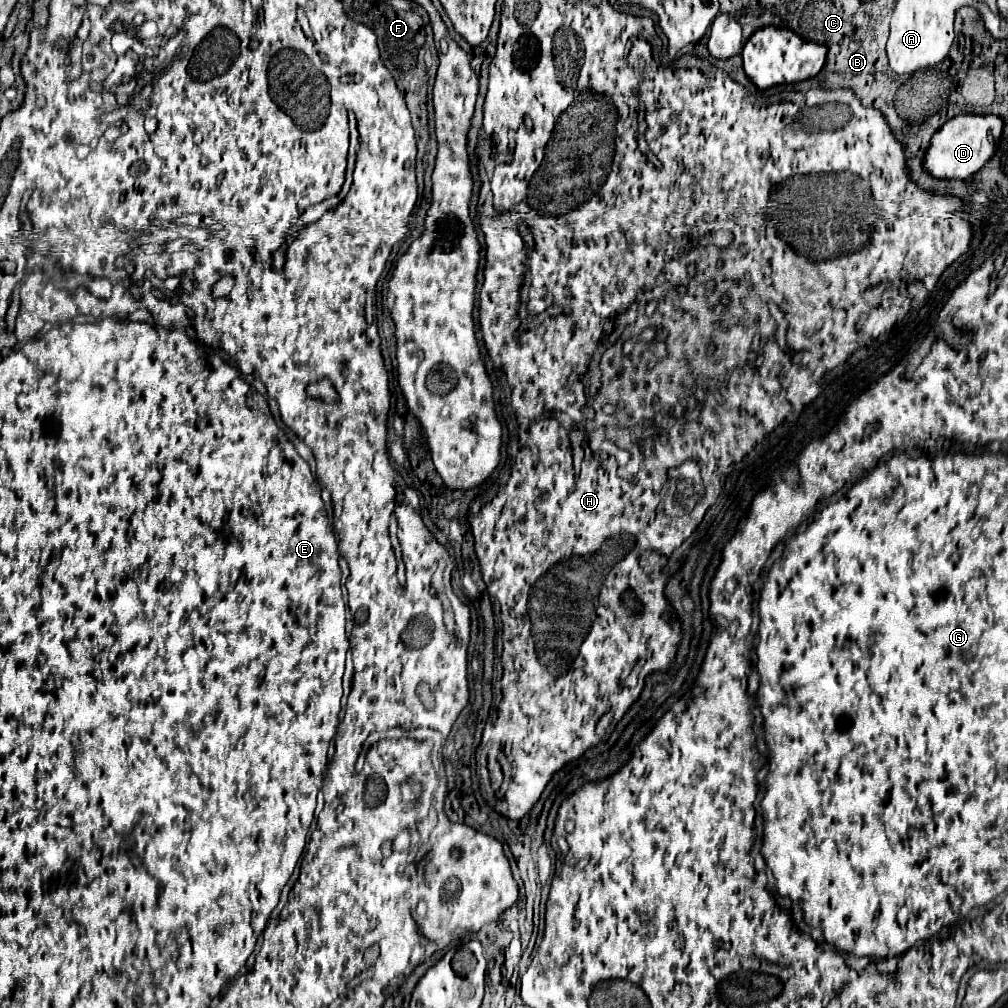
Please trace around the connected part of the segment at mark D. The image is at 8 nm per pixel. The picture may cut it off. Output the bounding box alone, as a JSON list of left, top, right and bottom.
[924,114,1004,180]

